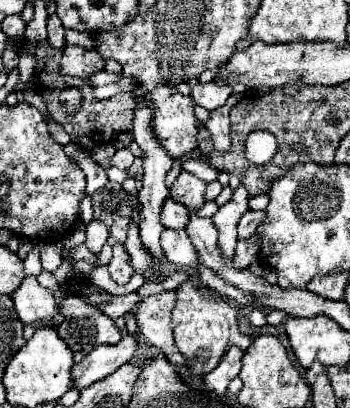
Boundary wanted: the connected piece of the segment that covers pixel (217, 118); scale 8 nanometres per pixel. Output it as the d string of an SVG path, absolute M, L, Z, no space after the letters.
M232 94L228 98L226 106L223 105L221 109L211 111L211 119L205 123L205 127L211 133L213 151L217 151L217 153L229 151L229 147L231 147L229 113L233 107L231 105L236 105L243 97L243 94Z

